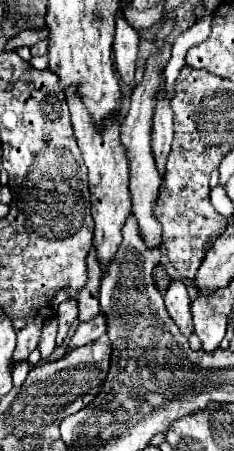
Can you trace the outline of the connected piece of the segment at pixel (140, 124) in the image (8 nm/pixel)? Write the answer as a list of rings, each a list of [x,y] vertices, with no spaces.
[[[163,47],[157,55],[149,57],[147,61],[147,71],[145,77],[141,81],[141,85],[137,85],[133,89],[131,95],[131,107],[129,113],[125,117],[125,121],[121,121],[121,141],[125,145],[127,151],[127,159],[129,159],[129,167],[131,167],[131,195],[133,195],[133,215],[139,221],[141,233],[145,237],[145,245],[149,249],[159,247],[161,245],[161,225],[159,221],[153,217],[153,205],[157,201],[159,195],[159,185],[161,185],[161,175],[155,167],[155,159],[151,153],[151,117],[153,117],[153,103],[155,103],[155,89],[161,85],[161,75],[159,71],[167,65],[171,57],[171,47]]]

